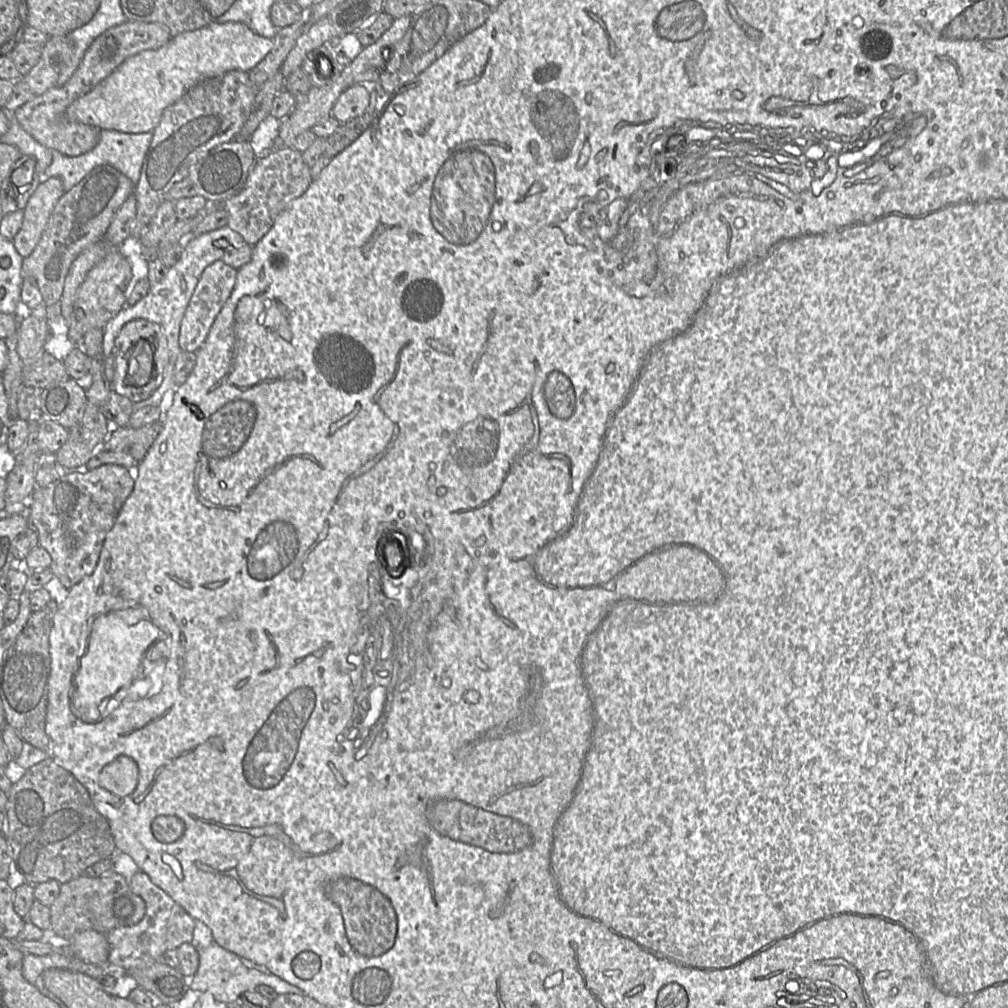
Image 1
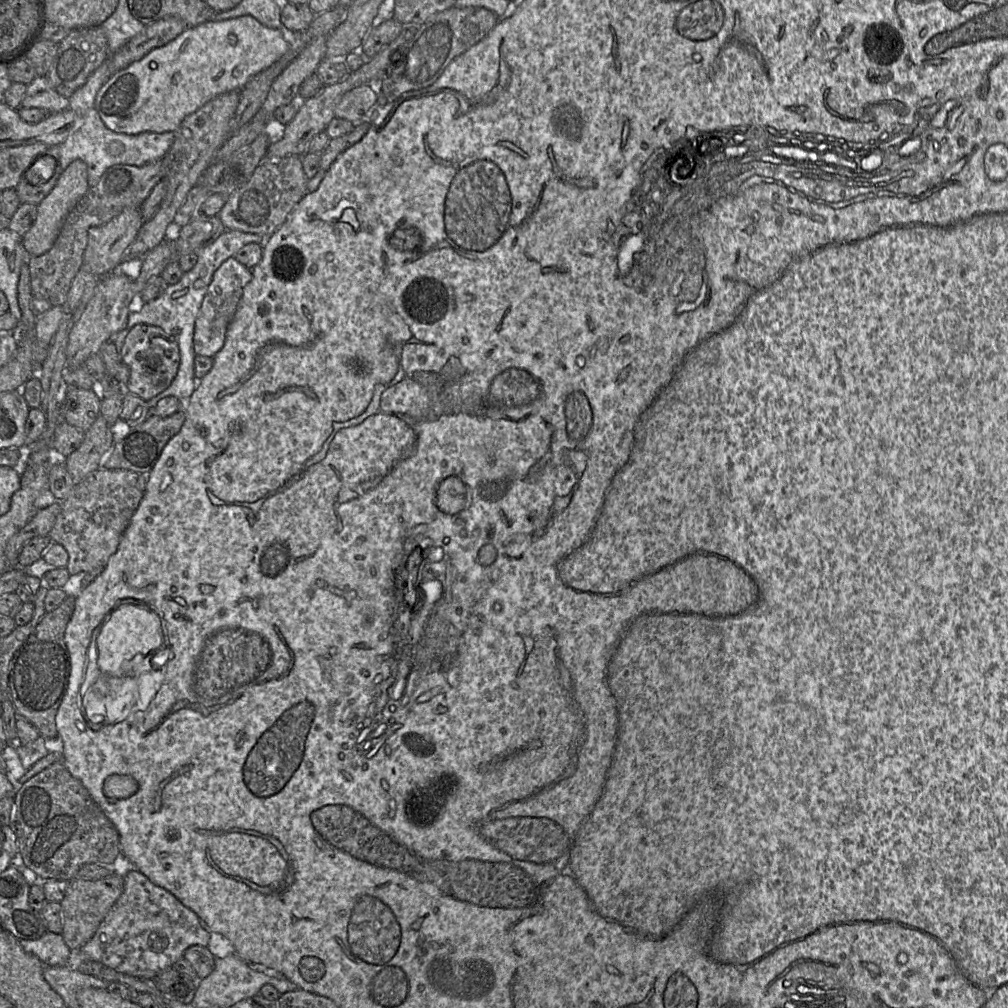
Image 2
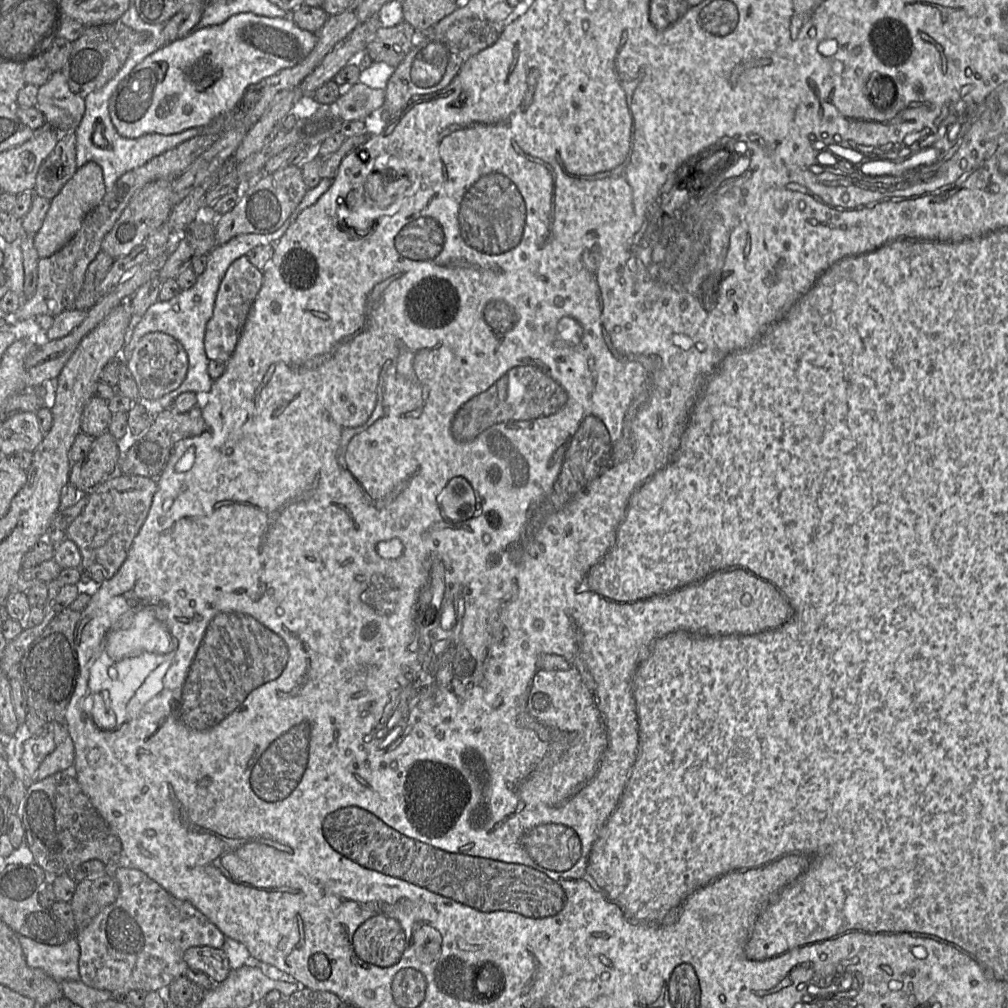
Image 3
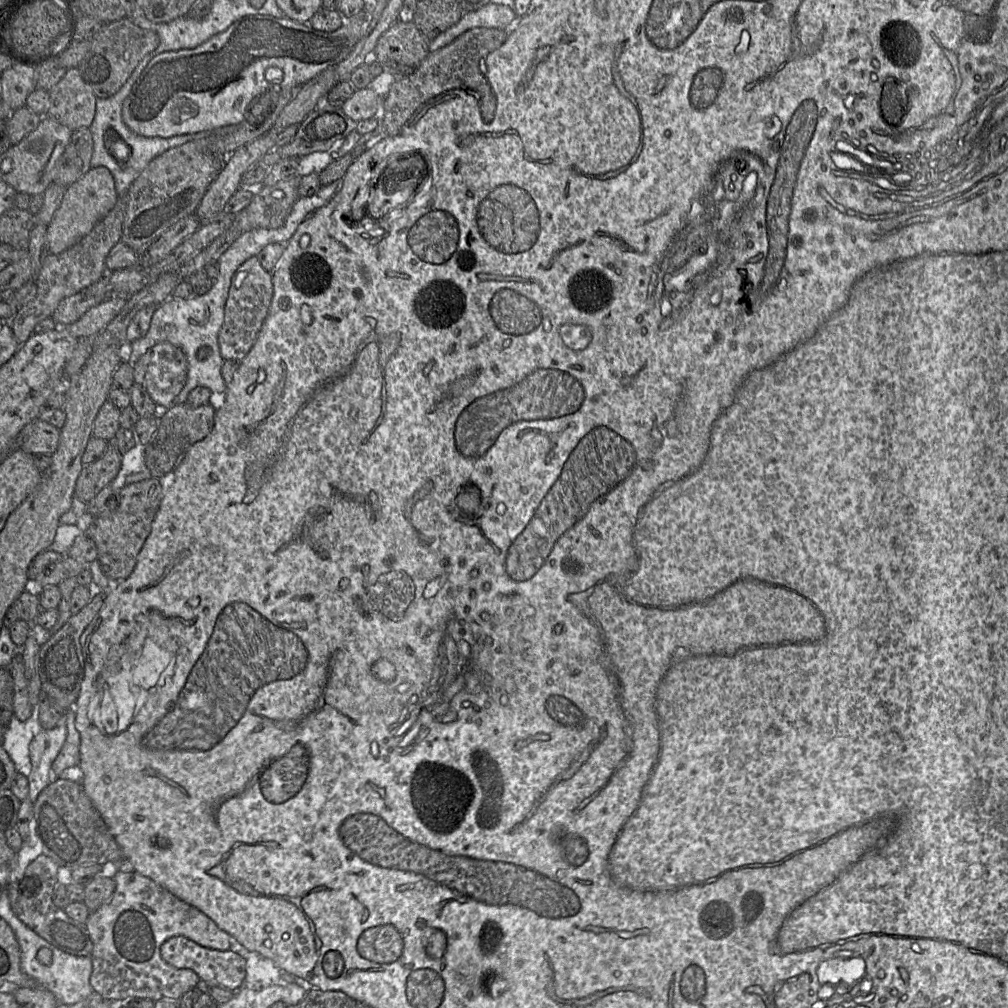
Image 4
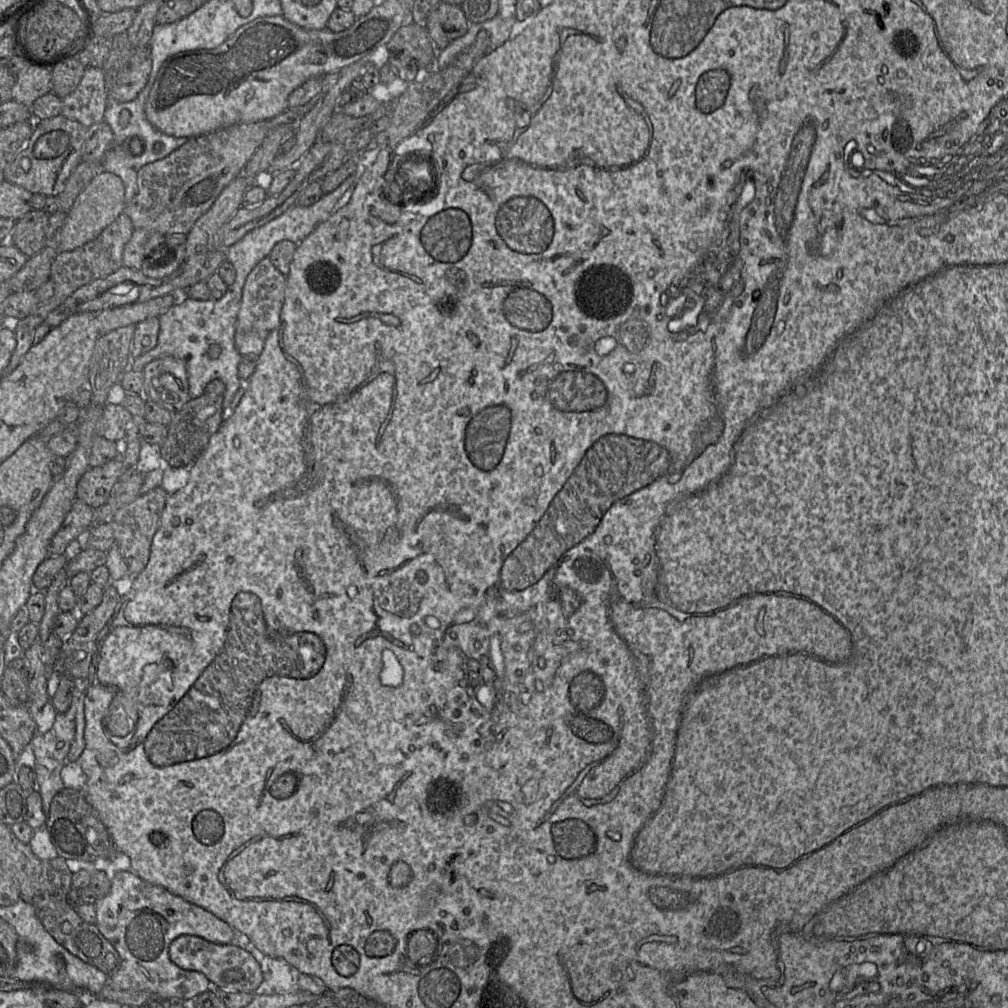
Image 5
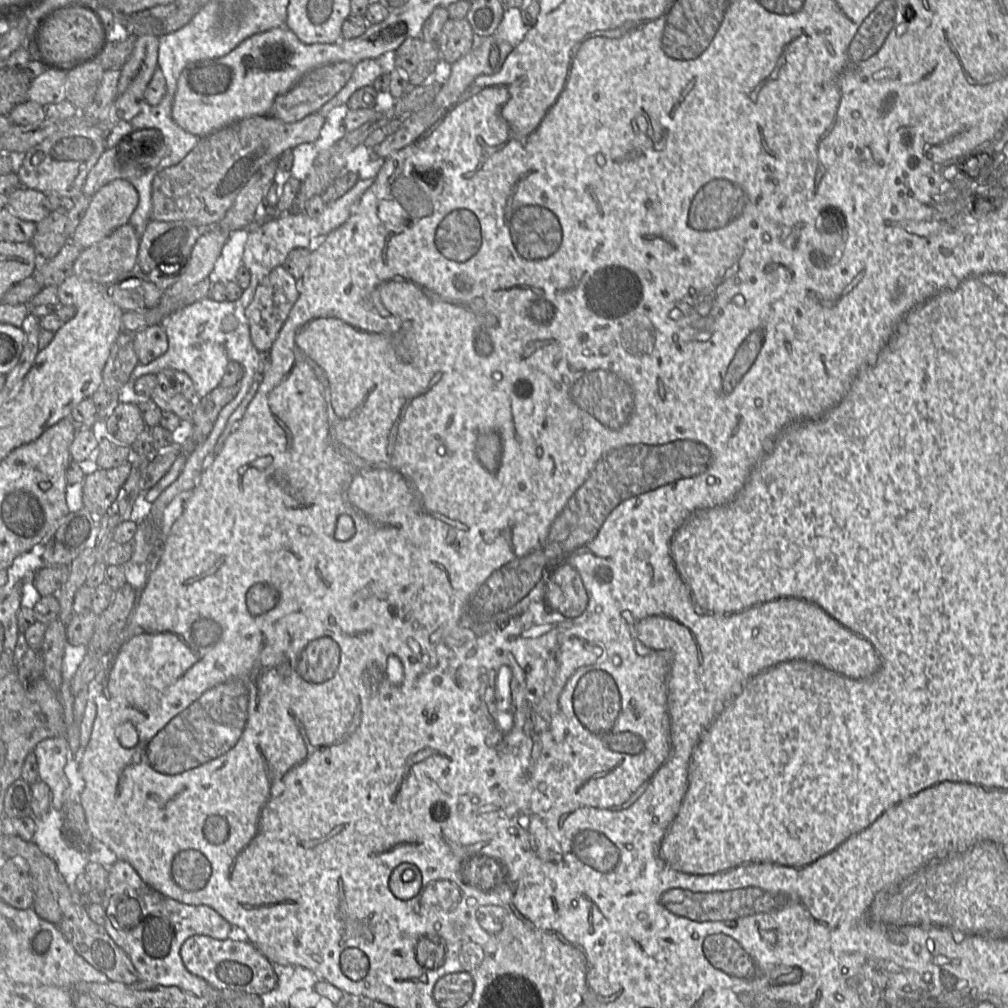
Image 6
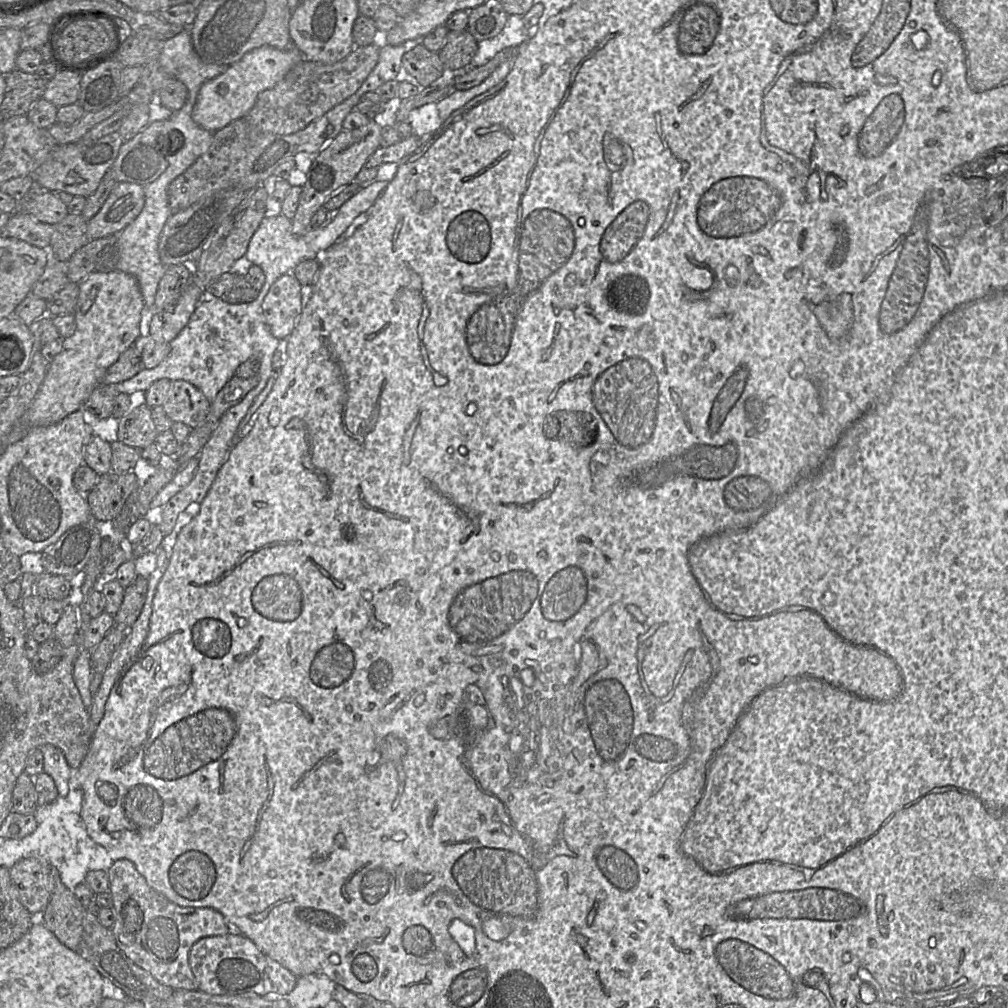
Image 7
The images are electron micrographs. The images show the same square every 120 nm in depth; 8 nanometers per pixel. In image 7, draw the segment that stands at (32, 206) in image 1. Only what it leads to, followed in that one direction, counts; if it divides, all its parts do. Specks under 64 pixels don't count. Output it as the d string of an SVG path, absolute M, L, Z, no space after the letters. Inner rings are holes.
M118 182L111 190L101 209L88 220L87 235L96 240L119 233L131 224L144 207L143 186Z

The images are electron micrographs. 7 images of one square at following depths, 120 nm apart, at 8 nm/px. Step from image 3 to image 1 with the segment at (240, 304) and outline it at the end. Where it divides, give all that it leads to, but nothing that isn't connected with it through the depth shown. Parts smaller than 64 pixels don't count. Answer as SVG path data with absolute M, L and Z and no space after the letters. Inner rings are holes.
M222 260L215 261L203 270L181 321L179 346L182 350L196 352L204 343L216 316L233 291L236 277L237 269Z

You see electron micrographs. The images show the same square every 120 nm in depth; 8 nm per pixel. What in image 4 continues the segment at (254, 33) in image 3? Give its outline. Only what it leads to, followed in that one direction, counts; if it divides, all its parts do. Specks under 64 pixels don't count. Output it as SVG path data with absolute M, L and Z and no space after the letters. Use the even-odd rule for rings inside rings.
M364 9L355 16L344 18L342 26L331 32L316 30L287 17L245 16L195 48L167 51L154 57L123 102L123 121L138 135L162 138L238 124L248 118L251 103L259 94L269 91L275 105L281 91L296 91L326 69L340 64L364 36L369 24L370 15Z

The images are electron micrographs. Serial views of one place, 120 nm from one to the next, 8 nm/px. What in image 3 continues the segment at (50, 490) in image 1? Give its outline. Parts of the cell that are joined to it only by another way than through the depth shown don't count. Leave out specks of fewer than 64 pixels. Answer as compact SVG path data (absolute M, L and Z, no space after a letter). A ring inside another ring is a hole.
M117 472L89 492L82 513L65 531L67 539L79 548L82 556L80 570L83 575L88 575L101 584L116 574L148 515L157 488L156 479Z

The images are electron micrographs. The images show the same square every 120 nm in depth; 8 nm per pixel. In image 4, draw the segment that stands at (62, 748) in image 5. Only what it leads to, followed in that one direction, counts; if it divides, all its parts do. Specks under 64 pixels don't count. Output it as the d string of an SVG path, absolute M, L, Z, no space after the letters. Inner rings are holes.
M65 723L52 729L42 729L29 745L32 769L28 776L28 799L34 803L39 793L56 780L52 773L52 763L59 754L67 737Z

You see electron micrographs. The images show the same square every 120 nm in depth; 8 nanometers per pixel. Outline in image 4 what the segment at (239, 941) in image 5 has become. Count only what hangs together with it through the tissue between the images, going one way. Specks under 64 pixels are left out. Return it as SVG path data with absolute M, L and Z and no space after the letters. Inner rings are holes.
M232 936L230 943L230 950L246 960L246 977L243 987L261 990L269 986L283 984L281 969L272 960L258 952L249 951Z

